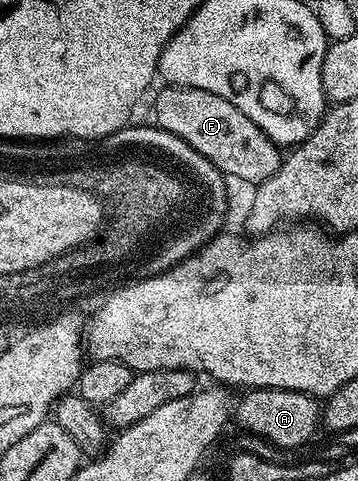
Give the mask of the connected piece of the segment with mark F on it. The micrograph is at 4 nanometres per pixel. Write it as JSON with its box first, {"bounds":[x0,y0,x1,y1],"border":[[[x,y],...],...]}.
{"bounds":[154,86,281,186],"border":[[[163,86],[159,97],[155,100],[154,123],[169,134],[177,134],[177,138],[189,142],[189,146],[193,146],[193,150],[205,154],[205,158],[209,158],[209,162],[213,162],[213,166],[220,168],[224,177],[230,178],[232,181],[234,181],[233,179],[244,180],[248,186],[254,186],[267,180],[279,169],[281,163],[280,145],[274,144],[257,126],[257,122],[245,118],[245,114],[241,114],[241,110],[237,110],[237,106],[233,106],[233,102],[229,102],[217,94],[209,94],[209,90]]]}

